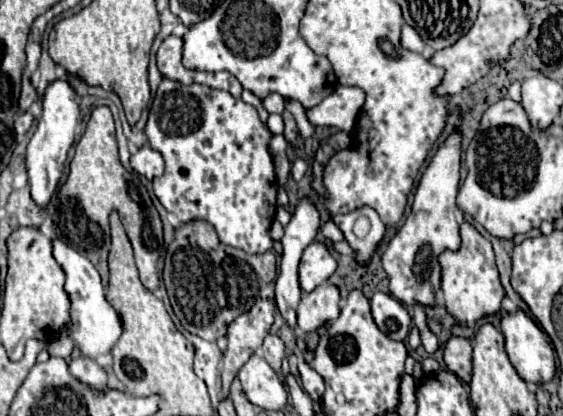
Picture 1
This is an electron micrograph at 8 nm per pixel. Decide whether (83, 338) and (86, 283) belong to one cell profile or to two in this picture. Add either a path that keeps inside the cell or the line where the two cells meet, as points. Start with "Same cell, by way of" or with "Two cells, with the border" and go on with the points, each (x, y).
Same cell, by way of (94, 338), (94, 304)

